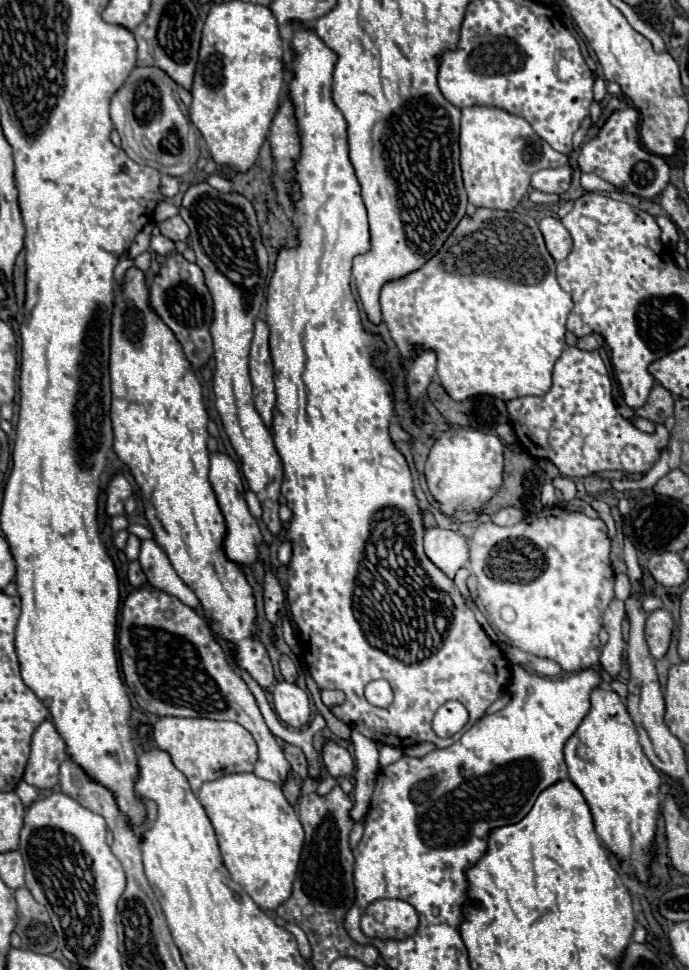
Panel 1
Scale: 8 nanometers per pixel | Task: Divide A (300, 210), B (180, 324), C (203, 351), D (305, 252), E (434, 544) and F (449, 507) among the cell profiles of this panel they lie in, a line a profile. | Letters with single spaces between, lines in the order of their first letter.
A D
B C
E
F

